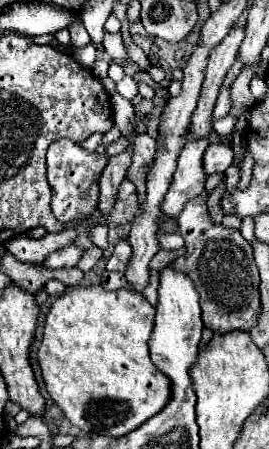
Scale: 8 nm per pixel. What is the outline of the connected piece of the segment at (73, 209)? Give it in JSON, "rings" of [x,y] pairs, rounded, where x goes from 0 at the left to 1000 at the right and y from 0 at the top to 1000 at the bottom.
{"rings":[[[219,310],[197,314],[175,332],[175,403],[190,412],[197,425],[197,443],[190,443],[190,465],[197,479],[227,492],[227,497],[257,497],[301,479],[338,474],[346,465],[361,465],[361,443],[368,443],[368,416],[361,416],[361,399],[383,381],[383,372],[398,367],[398,354],[413,345],[450,341],[472,327],[472,318],[457,310],[428,314],[383,345],[368,341],[323,341],[309,336],[279,314],[264,310]]]}

